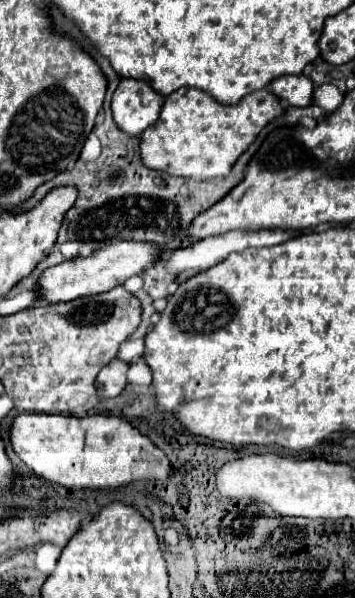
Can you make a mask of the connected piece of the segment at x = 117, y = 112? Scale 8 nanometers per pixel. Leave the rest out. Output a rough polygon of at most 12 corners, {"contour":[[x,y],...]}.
{"contour":[[127,78],[113,92],[113,120],[139,136],[157,122],[163,96]]}

